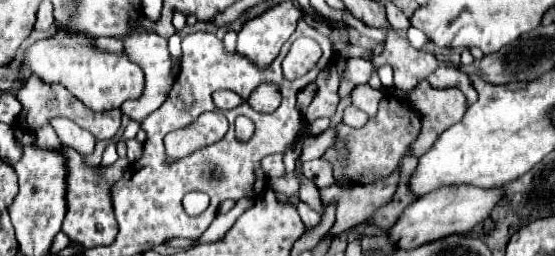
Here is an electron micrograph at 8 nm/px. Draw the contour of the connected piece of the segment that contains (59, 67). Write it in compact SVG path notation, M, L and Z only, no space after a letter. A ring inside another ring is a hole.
M59 27L51 37L41 39L25 49L21 67L29 67L31 75L43 83L63 85L93 111L109 111L121 107L129 99L139 99L143 93L143 71L127 53L95 51L95 37L73 33Z

